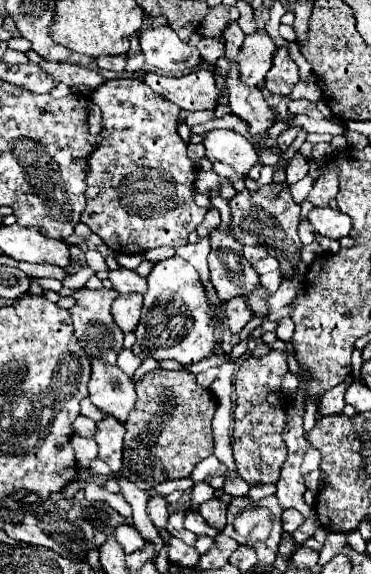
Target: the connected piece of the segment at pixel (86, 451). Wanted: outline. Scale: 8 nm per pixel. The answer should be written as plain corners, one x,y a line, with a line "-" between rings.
73,435
73,451
77,451
77,467
79,469
87,469
89,467
89,461
95,459
97,455
97,443
93,439
85,439
85,437
79,437
79,435

